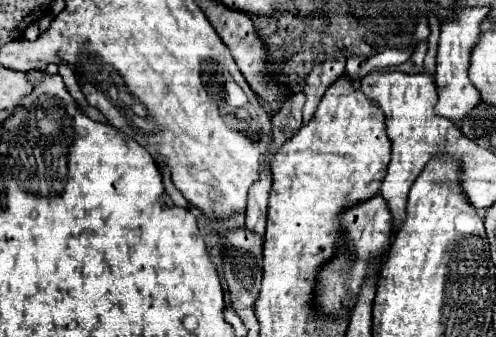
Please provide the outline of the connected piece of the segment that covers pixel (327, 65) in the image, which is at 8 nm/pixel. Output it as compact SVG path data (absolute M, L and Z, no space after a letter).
M340 56L338 62L324 62L324 64L316 64L314 70L308 74L306 78L306 86L304 86L304 94L306 94L306 104L304 104L304 124L314 116L324 92L328 90L328 86L336 80L336 76L340 76L344 72L344 58Z

